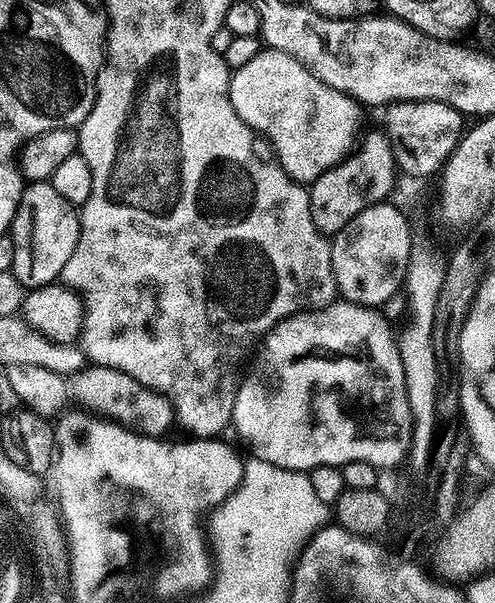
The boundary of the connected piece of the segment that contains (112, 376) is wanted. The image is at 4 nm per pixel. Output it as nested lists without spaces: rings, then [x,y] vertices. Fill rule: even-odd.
[[[85,366],[68,380],[68,391],[81,409],[142,436],[163,437],[167,433],[164,431],[174,424],[171,400],[142,386],[142,382],[130,378],[130,374],[122,374],[122,370]]]

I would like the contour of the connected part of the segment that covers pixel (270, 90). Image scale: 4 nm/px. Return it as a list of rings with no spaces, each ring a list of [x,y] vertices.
[[[265,47],[246,66],[231,73],[228,85],[234,110],[253,132],[271,144],[291,180],[311,185],[326,170],[343,163],[357,147],[361,105],[314,78],[290,54]]]

